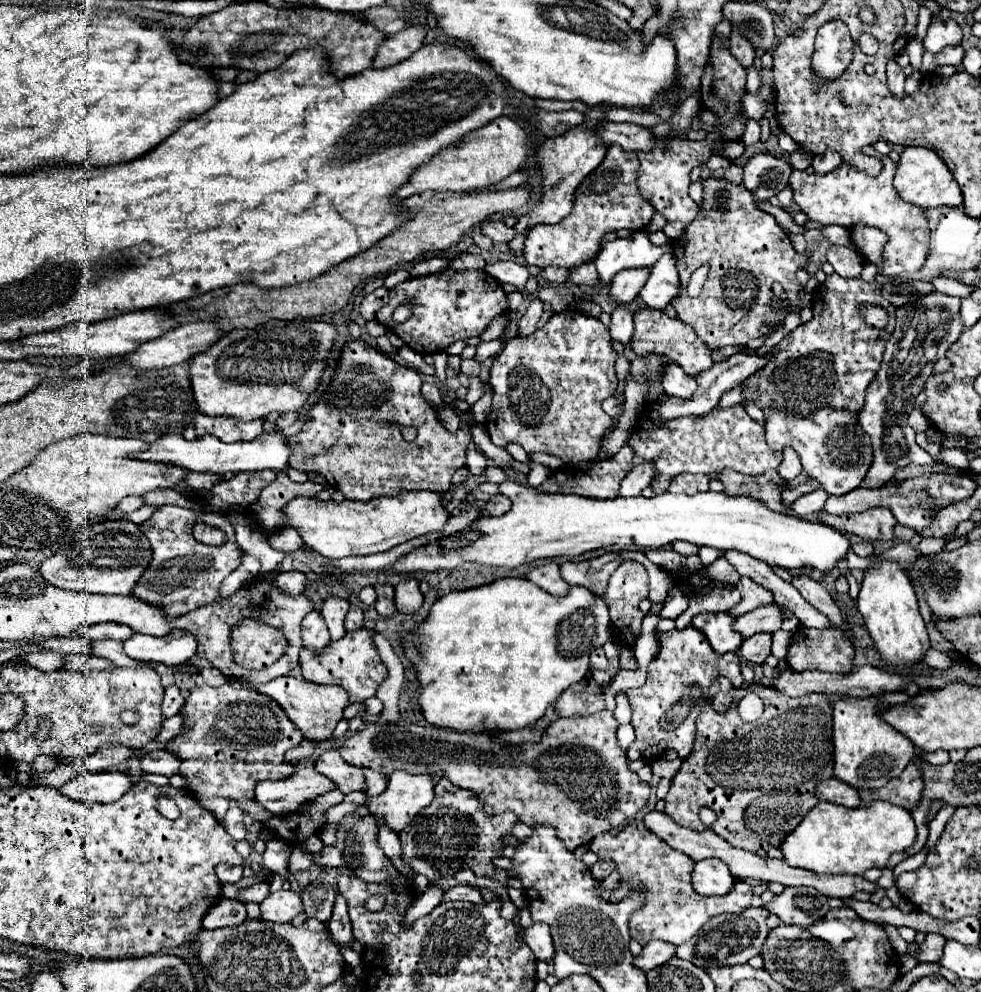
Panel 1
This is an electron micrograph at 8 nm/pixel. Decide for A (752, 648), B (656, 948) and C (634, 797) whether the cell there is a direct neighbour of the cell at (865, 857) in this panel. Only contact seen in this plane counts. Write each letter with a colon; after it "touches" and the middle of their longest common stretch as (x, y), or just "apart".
A: apart
B: apart
C: apart

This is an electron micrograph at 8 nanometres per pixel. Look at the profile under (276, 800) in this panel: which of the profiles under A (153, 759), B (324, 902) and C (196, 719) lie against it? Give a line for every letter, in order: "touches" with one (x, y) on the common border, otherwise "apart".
A: apart
B: apart
C: touches (269, 779)

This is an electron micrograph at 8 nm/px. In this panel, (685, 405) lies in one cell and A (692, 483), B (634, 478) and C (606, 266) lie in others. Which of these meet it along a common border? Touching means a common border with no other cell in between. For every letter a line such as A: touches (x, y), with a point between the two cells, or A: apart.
A: apart
B: apart
C: apart

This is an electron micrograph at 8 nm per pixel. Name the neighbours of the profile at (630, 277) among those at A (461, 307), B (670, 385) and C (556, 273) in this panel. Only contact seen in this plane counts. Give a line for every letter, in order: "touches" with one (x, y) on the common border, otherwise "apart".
A: apart
B: apart
C: apart

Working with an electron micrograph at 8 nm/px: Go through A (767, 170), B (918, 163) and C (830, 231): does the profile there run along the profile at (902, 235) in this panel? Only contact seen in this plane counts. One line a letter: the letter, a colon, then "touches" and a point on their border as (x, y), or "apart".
A: touches (788, 178)
B: touches (902, 198)
C: touches (838, 225)

